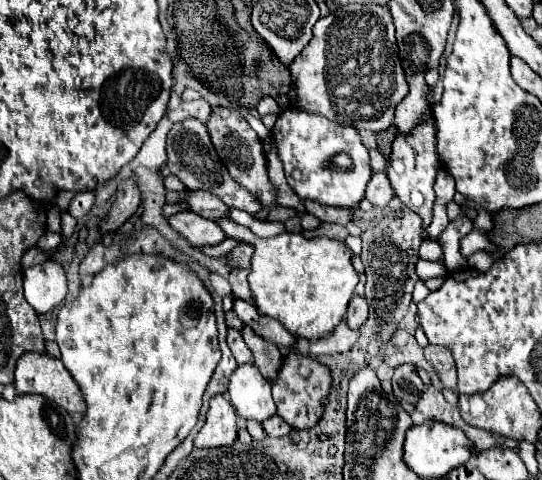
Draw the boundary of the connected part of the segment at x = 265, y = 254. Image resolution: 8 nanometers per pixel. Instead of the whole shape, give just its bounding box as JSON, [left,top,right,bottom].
[250,233,358,341]

